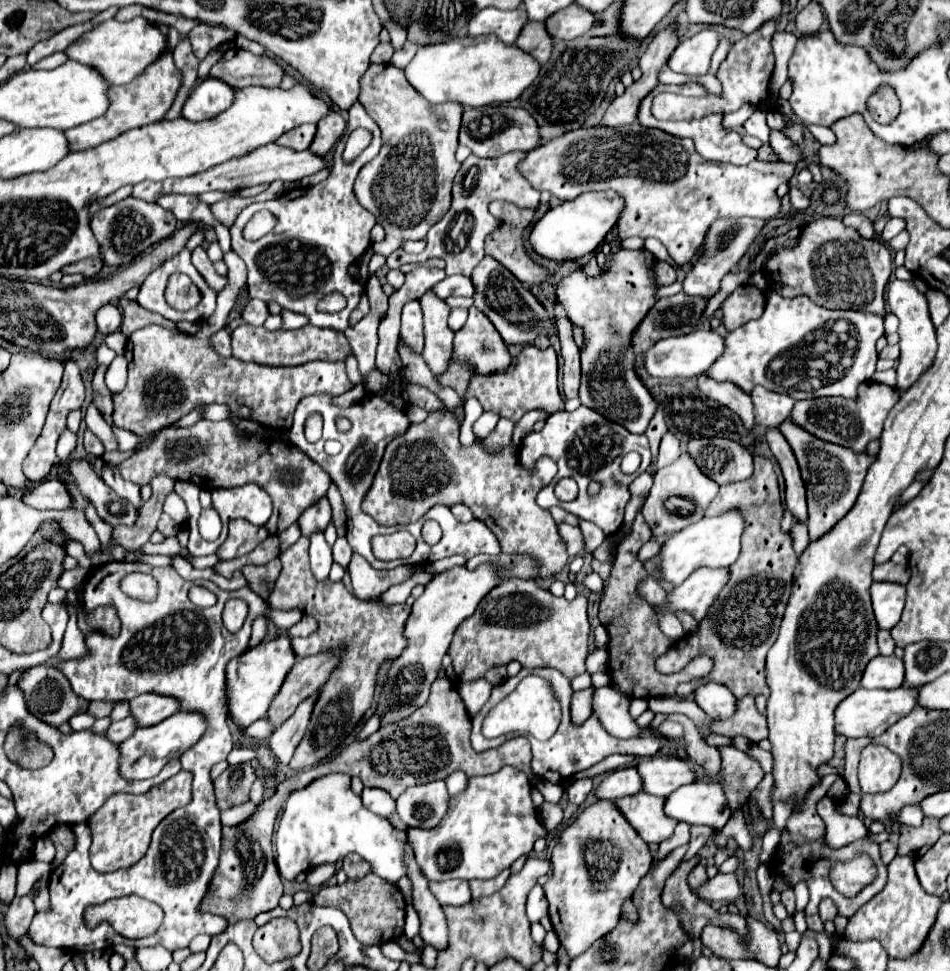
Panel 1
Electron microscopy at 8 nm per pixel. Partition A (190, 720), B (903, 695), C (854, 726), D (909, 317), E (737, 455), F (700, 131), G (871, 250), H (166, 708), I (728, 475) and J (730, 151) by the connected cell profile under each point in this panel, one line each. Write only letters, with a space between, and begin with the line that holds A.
A
B C
D
E I
F J
G
H

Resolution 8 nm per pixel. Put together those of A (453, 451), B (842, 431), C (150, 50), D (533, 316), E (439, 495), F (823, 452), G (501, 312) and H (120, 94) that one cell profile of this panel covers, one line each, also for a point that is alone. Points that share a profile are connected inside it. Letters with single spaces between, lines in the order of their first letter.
A E
B
C
D G
F
H

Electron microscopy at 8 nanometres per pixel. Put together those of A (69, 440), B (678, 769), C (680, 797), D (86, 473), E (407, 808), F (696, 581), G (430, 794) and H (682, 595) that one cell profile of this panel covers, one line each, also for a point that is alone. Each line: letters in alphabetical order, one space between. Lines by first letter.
A
B
C
D
E G
F H

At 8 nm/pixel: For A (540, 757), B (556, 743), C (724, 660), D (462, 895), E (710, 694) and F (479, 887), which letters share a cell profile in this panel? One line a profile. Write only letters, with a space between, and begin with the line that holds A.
A B
C
D
E
F

